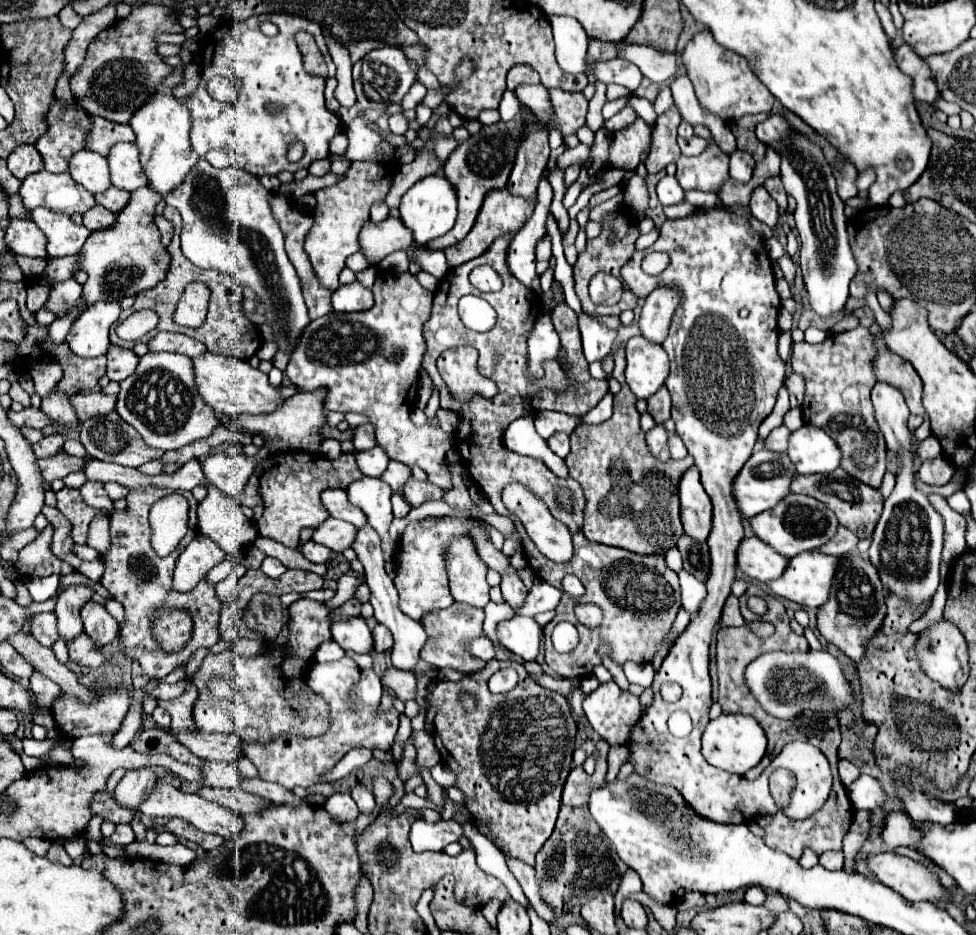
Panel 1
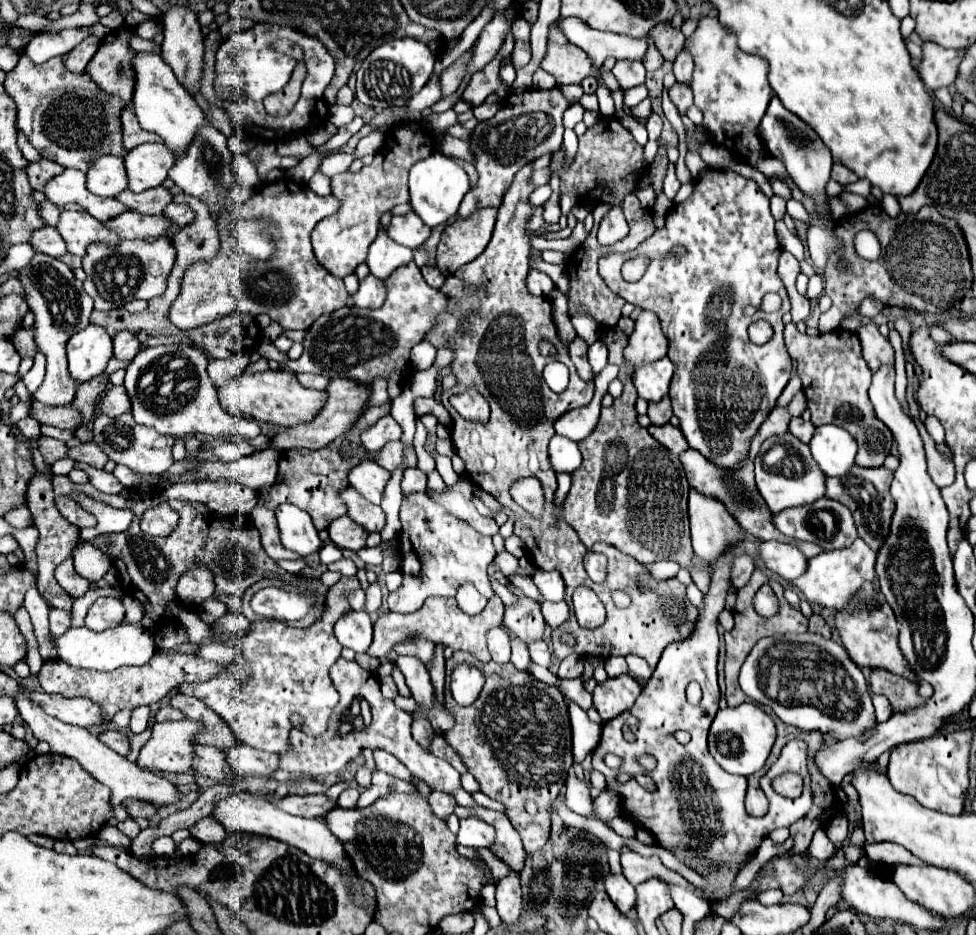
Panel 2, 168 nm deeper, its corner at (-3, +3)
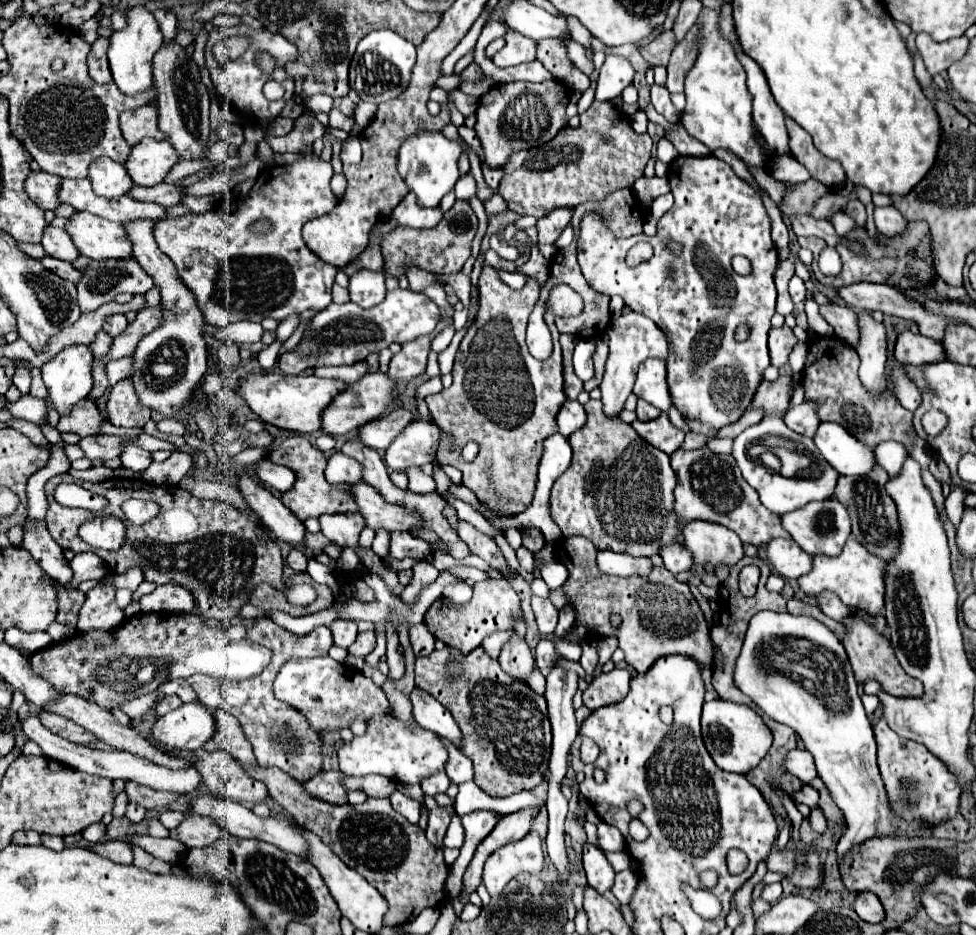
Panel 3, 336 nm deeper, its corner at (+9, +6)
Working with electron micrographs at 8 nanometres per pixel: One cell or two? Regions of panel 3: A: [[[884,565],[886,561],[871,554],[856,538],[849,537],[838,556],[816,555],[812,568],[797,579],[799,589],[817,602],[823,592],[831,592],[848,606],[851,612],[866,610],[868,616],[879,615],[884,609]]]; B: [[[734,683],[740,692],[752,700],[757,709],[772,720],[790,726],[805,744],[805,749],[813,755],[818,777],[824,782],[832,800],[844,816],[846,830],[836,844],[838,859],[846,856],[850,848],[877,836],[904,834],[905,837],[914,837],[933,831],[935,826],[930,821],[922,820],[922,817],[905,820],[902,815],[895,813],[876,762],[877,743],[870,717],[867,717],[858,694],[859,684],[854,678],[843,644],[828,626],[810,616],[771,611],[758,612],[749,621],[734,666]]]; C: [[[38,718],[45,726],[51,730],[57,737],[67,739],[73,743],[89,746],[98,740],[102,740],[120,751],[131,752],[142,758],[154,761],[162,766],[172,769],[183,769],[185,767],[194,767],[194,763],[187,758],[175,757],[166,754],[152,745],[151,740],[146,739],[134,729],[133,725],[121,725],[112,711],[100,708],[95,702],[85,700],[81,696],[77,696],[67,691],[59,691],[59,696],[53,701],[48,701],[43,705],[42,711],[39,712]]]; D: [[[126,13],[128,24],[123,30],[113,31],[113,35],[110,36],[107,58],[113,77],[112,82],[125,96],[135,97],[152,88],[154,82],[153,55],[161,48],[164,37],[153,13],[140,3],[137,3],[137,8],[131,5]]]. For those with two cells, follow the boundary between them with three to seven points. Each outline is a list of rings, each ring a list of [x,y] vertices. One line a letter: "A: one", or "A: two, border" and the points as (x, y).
A: one
B: one
C: two, border (42, 711), (62, 715), (91, 731), (98, 738)
D: one

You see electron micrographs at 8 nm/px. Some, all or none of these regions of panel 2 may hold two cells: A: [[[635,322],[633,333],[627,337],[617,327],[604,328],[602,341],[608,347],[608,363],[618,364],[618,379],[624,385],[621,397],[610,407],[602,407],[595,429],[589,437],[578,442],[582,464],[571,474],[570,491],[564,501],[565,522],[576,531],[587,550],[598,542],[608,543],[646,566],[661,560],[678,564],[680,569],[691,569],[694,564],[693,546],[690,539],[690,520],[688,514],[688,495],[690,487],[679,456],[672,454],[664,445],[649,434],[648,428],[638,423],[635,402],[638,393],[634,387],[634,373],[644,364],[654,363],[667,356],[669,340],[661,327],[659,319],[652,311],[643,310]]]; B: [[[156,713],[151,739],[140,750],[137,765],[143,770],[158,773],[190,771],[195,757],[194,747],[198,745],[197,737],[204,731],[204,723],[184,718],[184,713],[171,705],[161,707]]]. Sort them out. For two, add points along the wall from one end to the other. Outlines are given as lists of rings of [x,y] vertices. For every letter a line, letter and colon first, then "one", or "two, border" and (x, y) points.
A: two, border (629, 336), (622, 351), (622, 356), (625, 359), (627, 374), (632, 379)
B: two, border (183, 718), (169, 720), (156, 722)

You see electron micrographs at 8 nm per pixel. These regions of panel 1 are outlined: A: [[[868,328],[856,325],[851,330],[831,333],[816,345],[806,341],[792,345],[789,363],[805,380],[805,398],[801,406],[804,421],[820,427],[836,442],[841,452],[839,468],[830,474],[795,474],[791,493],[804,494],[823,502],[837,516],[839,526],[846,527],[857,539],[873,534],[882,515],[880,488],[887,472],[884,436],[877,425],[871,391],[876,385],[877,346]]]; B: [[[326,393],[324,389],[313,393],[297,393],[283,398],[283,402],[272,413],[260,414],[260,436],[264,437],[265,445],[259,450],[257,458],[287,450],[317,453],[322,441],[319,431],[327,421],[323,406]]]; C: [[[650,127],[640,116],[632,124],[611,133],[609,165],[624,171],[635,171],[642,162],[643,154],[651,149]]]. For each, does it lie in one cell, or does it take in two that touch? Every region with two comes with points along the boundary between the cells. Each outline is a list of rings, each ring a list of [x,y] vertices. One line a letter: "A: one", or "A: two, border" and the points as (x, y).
A: two, border (839, 467), (855, 479), (876, 489)
B: one
C: one

